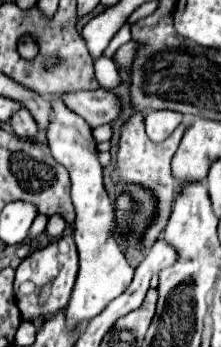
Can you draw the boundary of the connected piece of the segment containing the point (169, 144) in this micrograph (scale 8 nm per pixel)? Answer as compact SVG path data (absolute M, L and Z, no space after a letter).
M134 113L122 127L122 135L120 135L120 147L118 147L118 163L116 163L116 171L114 171L114 179L124 179L124 181L134 181L134 183L142 183L144 187L150 187L158 199L158 215L156 215L156 221L154 225L148 229L146 237L144 237L144 245L150 247L154 245L154 241L158 239L158 235L162 233L162 229L166 227L166 221L168 221L168 215L170 215L170 207L172 207L172 201L174 201L174 177L172 177L172 171L170 171L170 161L172 161L172 155L176 153L178 149L178 143L184 135L184 131L188 129L188 123L180 123L176 127L176 131L162 143L152 143L146 133L144 133L144 123L142 123L142 117L138 113Z

